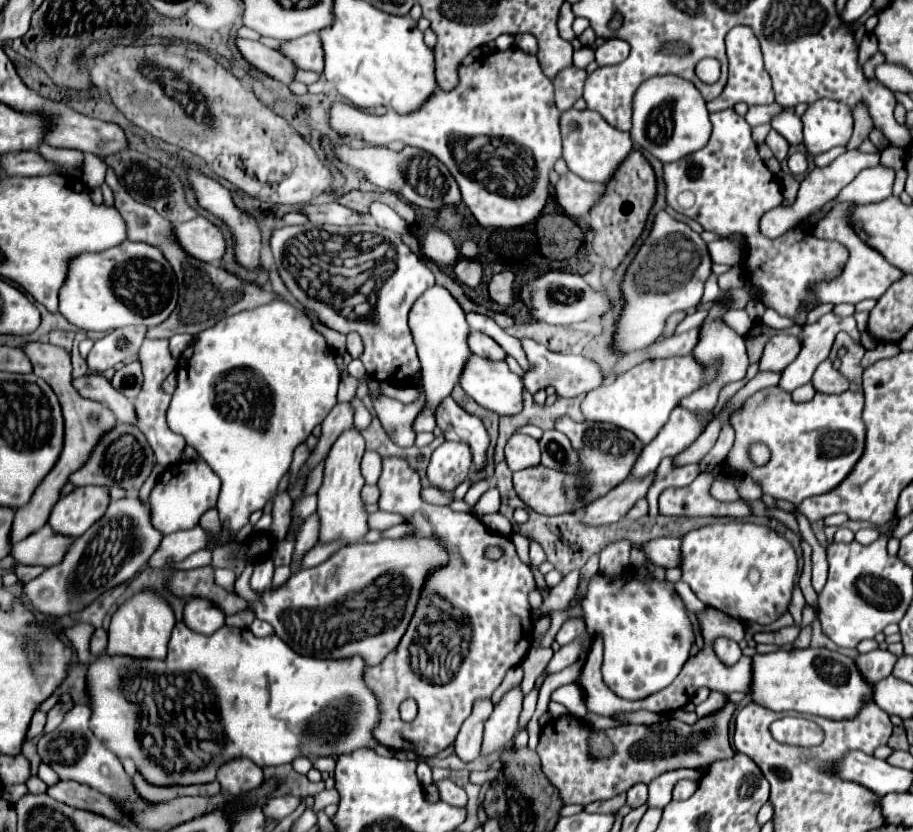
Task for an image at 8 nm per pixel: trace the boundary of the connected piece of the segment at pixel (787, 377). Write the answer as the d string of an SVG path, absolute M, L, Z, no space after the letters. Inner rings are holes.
M830 312L830 314L824 314L818 322L804 326L802 350L796 356L796 360L788 364L786 370L782 372L778 388L792 392L798 386L810 382L818 364L828 358L834 336L840 331L847 332L853 340L860 342L862 332L858 330L854 316L838 318Z

